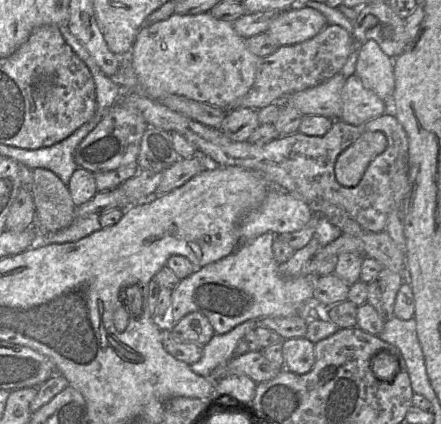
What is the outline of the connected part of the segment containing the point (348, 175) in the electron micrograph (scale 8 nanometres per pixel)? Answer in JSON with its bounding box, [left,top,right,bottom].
[335,132,387,187]

